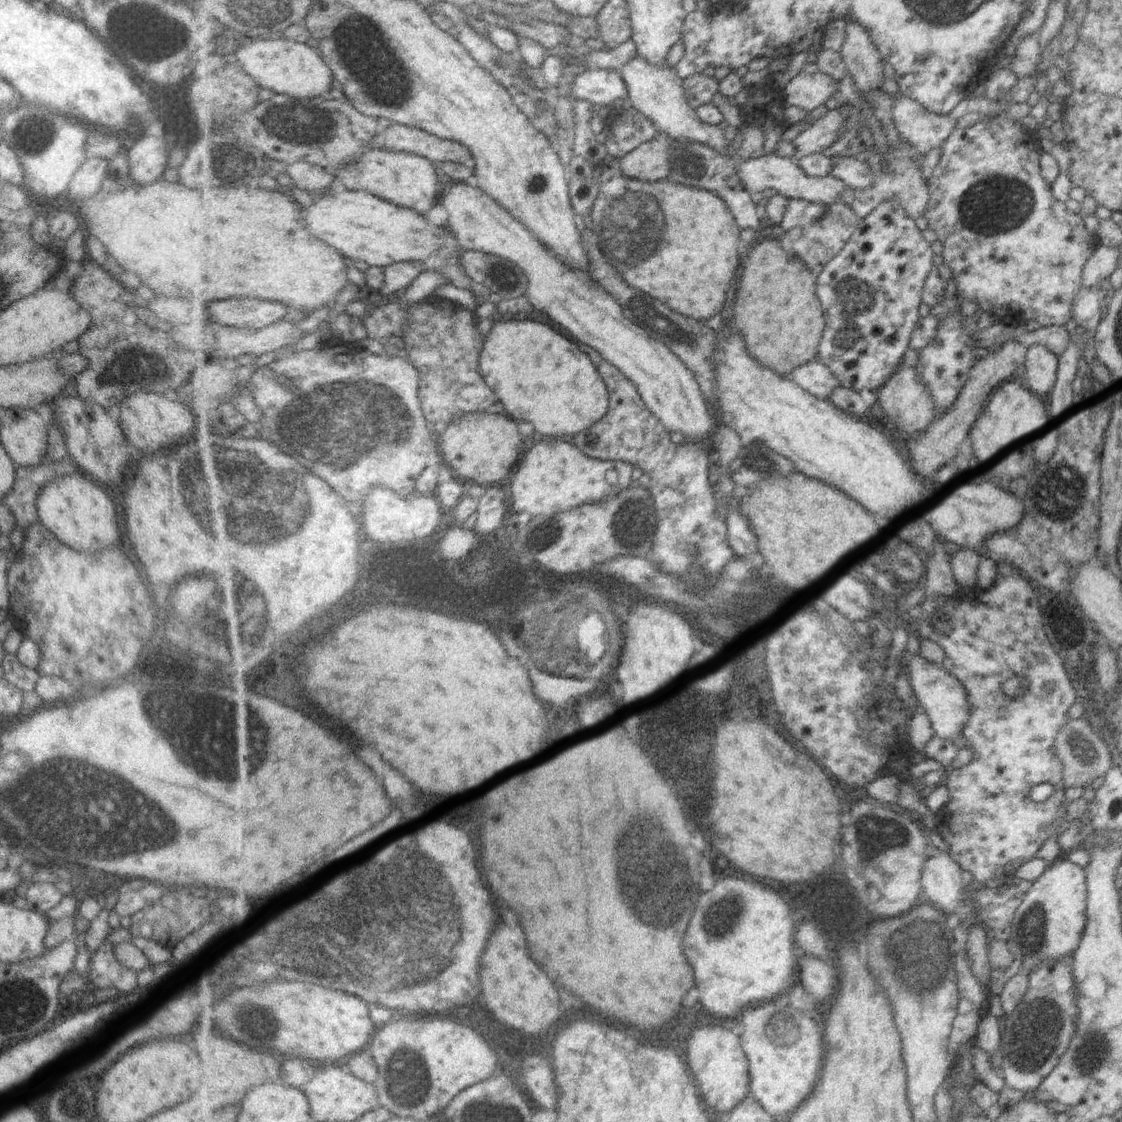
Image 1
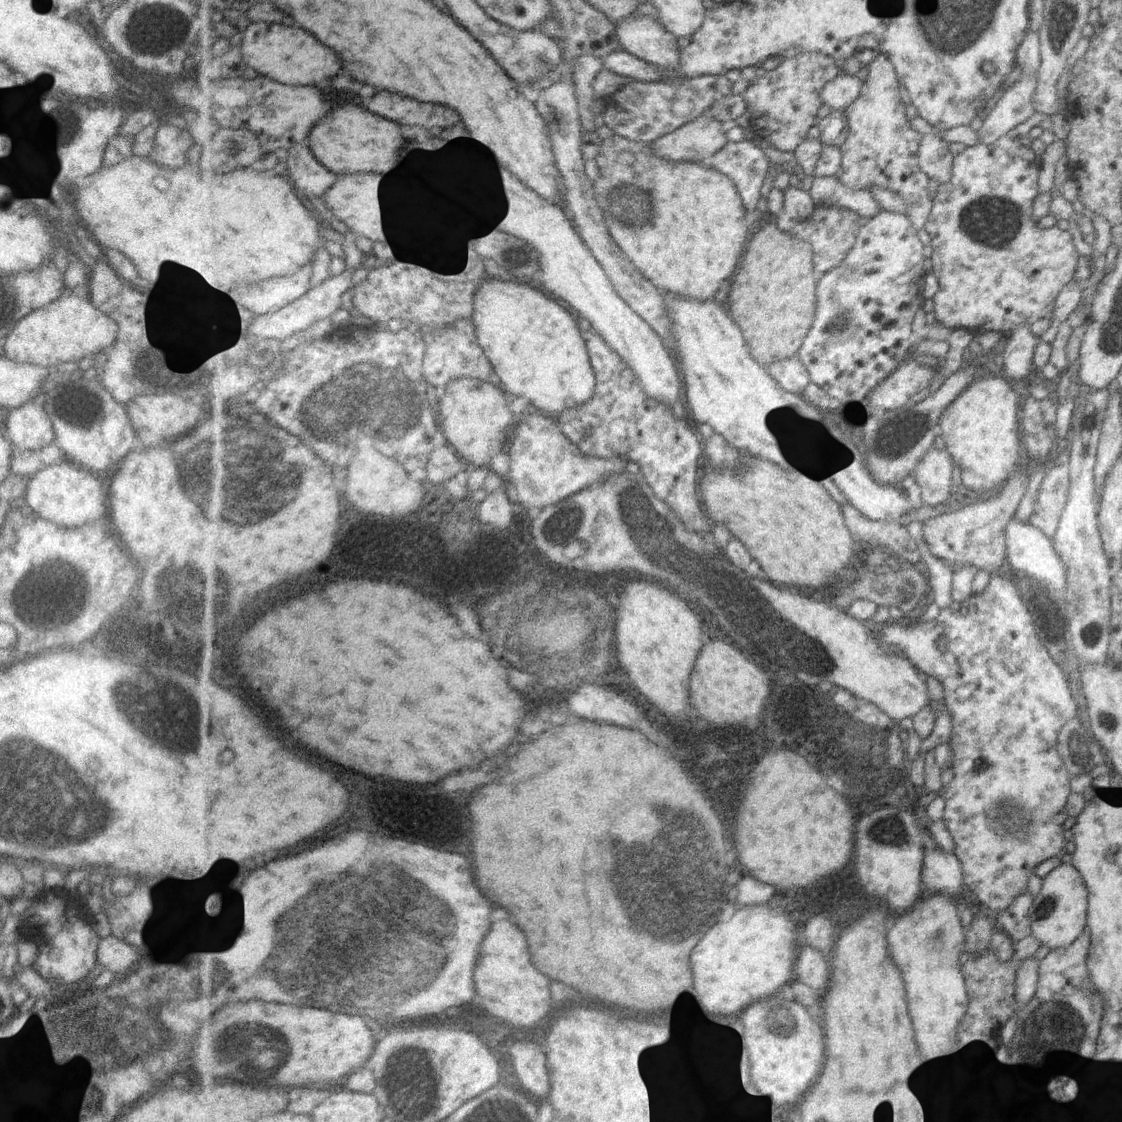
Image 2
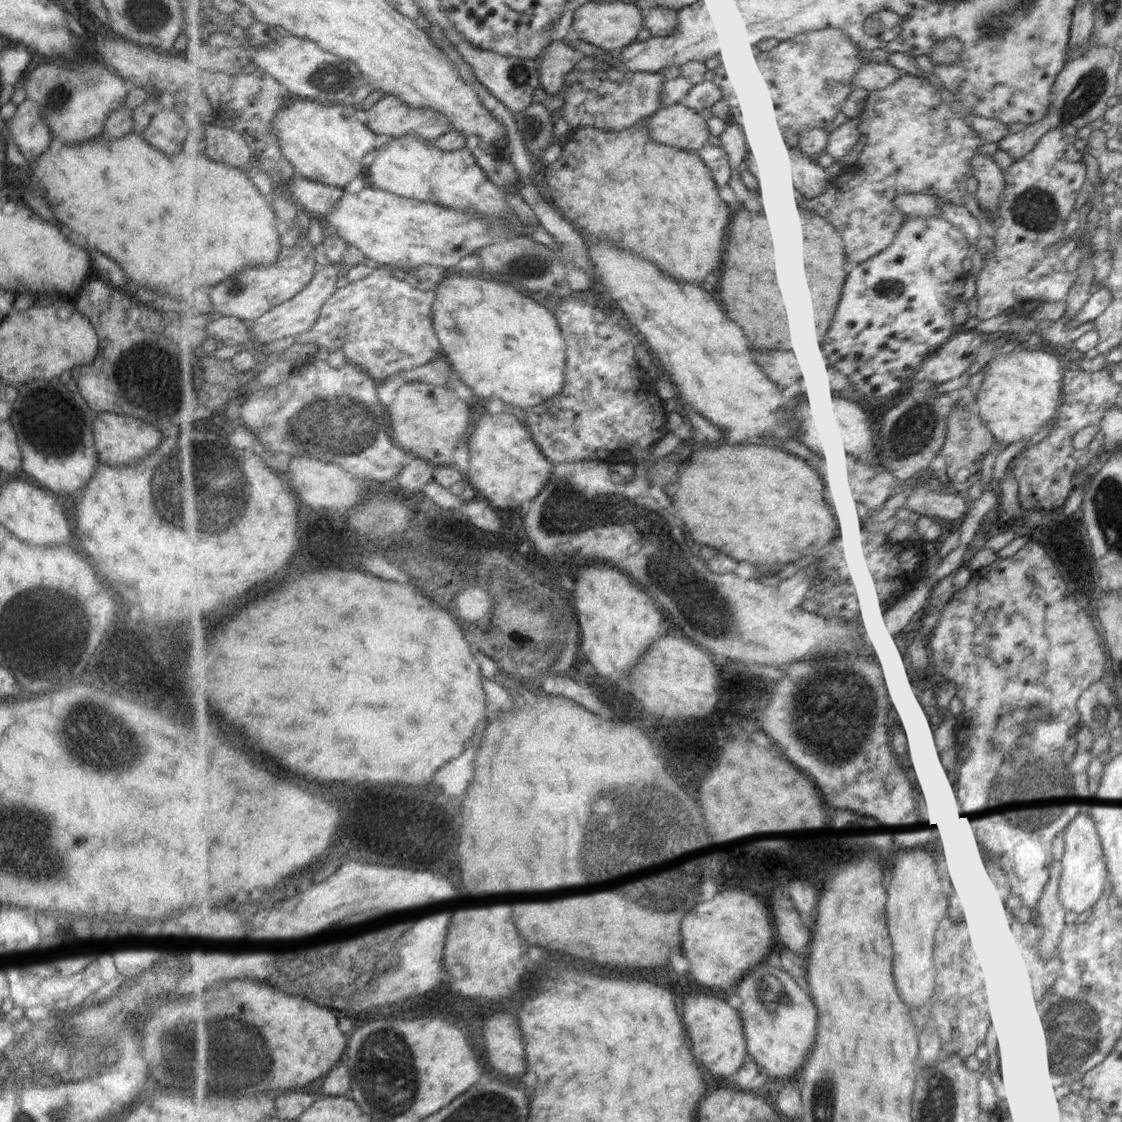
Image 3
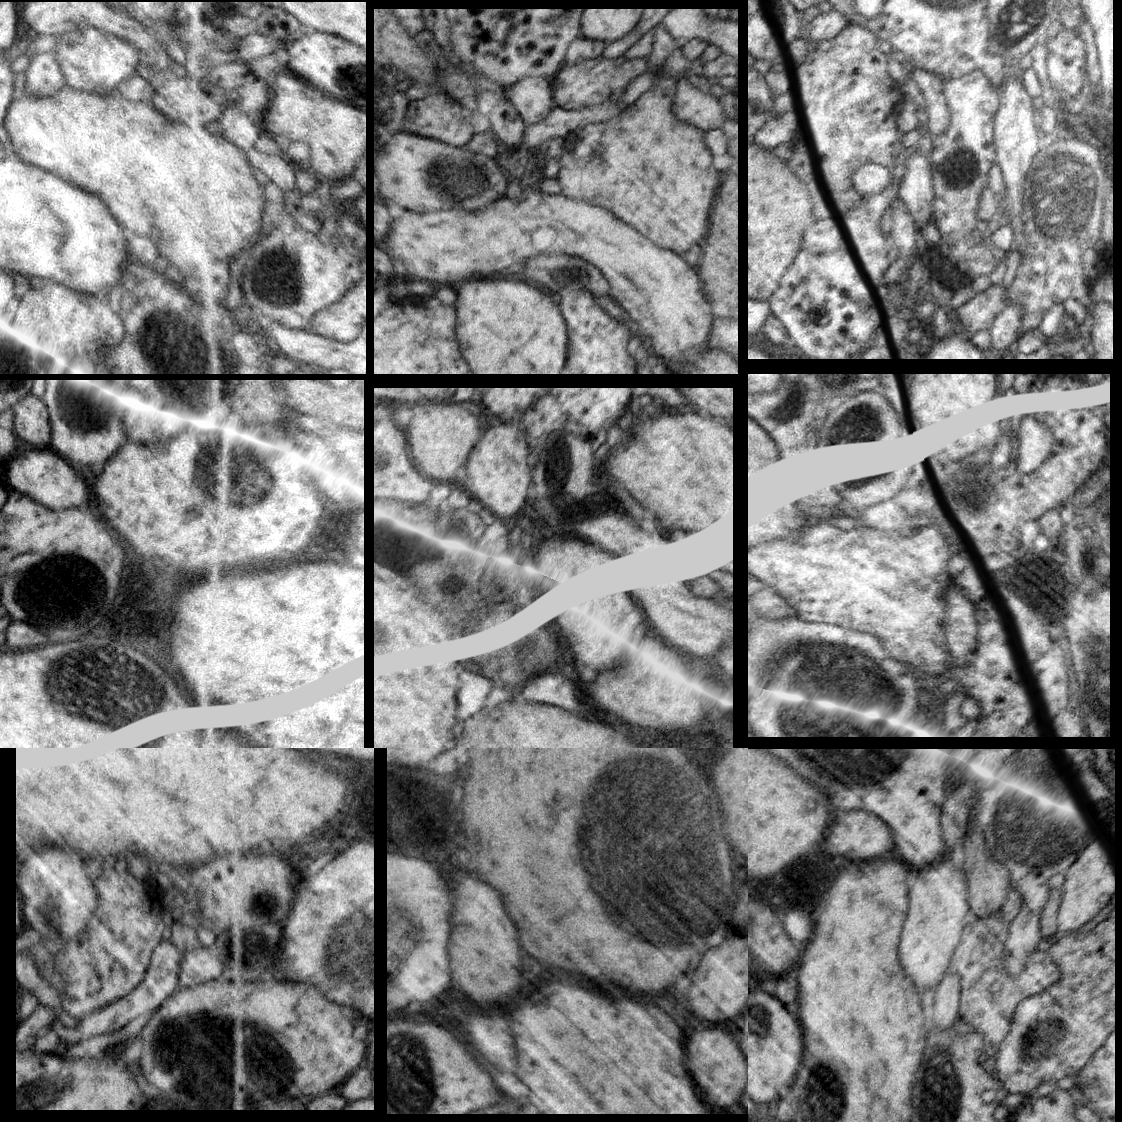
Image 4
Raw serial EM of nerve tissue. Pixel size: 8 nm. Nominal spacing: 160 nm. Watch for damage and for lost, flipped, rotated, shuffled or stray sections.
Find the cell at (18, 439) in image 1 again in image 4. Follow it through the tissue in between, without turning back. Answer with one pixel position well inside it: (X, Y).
(32, 425)

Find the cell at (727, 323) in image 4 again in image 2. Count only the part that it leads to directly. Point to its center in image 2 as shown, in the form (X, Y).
(792, 374)

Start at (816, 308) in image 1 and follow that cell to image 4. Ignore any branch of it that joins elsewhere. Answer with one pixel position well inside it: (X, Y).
(761, 218)

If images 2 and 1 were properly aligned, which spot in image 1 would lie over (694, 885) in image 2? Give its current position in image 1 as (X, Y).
(667, 862)

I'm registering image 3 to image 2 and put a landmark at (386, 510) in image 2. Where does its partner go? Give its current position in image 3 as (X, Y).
(356, 518)

